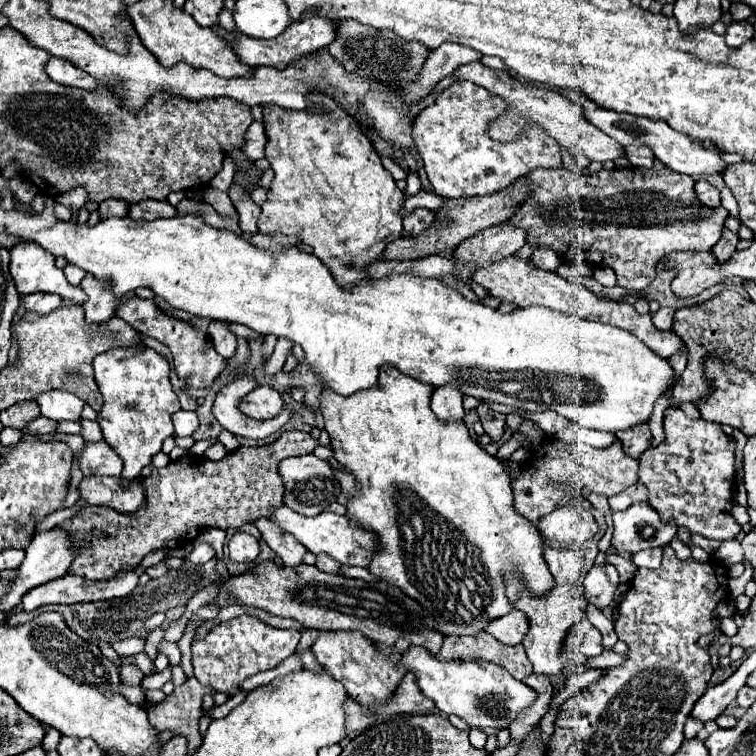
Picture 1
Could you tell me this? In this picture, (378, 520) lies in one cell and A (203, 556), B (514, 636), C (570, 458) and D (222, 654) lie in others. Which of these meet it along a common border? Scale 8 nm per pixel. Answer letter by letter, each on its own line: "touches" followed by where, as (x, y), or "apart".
A: apart
B: touches (497, 618)
C: touches (514, 507)
D: apart

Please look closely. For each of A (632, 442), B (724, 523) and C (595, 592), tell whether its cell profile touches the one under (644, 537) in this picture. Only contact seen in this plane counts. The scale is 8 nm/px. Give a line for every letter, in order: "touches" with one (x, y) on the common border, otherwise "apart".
A: apart
B: touches (660, 517)
C: apart

